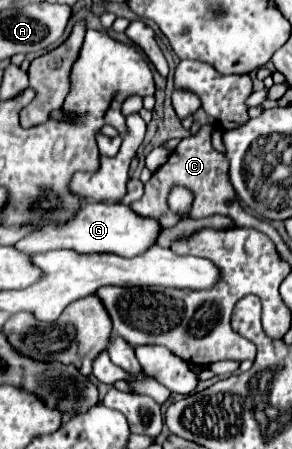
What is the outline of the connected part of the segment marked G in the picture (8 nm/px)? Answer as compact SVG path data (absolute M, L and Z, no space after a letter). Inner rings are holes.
M88 202L76 218L72 218L66 224L60 226L46 226L40 230L34 230L30 236L22 238L16 248L22 252L48 252L48 250L60 250L60 248L72 248L76 252L114 252L120 256L136 256L140 252L146 252L152 248L164 228L160 228L158 220L136 216L130 206L122 202Z

